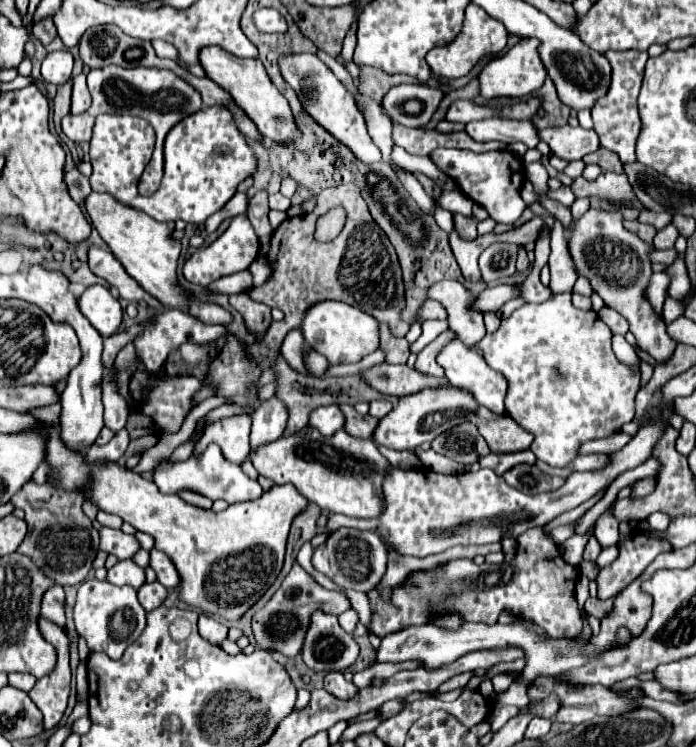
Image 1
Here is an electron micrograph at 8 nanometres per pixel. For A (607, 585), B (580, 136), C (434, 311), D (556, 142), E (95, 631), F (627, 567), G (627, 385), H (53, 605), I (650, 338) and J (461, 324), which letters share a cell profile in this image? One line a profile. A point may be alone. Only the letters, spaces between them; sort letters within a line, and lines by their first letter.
A F
B D
C
E
G
H
I
J

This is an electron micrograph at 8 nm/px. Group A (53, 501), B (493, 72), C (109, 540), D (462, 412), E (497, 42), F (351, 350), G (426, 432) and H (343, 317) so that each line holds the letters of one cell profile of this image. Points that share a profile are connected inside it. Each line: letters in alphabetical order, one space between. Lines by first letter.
A
B
C
D G
E
F H

